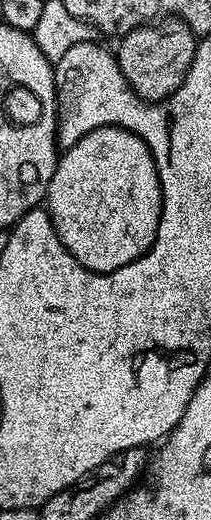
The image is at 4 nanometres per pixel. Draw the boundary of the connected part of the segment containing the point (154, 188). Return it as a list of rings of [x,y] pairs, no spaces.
[[[119,126],[93,129],[59,155],[44,204],[61,242],[82,267],[97,274],[119,270],[146,254],[159,230],[162,189],[151,150],[134,133]]]

